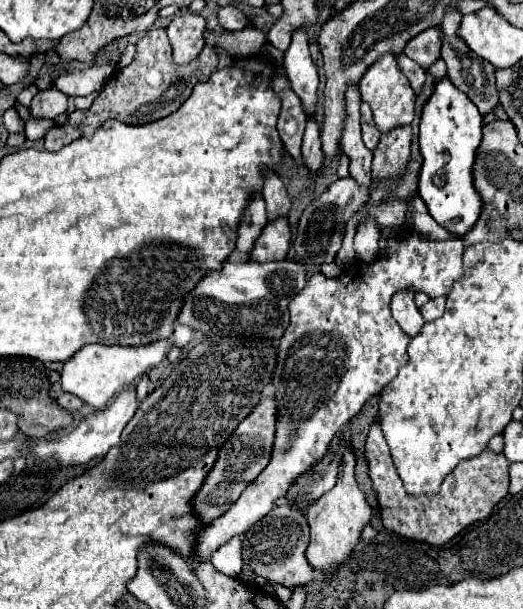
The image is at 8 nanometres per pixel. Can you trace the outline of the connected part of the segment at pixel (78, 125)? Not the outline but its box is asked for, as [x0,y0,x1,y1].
[44,28,218,152]

